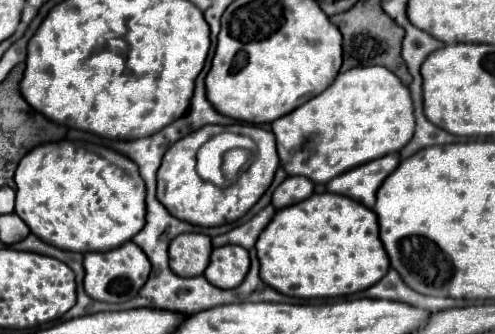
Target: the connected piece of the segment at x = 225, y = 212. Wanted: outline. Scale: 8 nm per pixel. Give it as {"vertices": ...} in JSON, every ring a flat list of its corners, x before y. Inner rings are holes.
{"vertices":[[230,124,230,126,204,126,188,136,184,136,182,140,178,140,176,144,172,144,172,148,168,148,168,152,162,158,162,166,158,170,158,200,160,204,178,220,184,220,188,224,194,226,220,226,220,224,230,224,240,220,258,200,260,196,268,190,268,186,272,184,274,172,278,168,278,154,276,154,276,142,272,132,264,130,264,128,256,128,256,126,248,126,248,124],[220,132,236,132,236,134,244,134,250,136,256,144,255,154,244,149,232,149,224,154,223,169,226,169,228,178,236,178,238,170,240,170,251,157,254,157,254,164,242,172,242,176,238,178,236,184,228,186,228,188,218,188,210,182,204,182,198,174,196,174,196,152,198,148,208,142,214,134]]}

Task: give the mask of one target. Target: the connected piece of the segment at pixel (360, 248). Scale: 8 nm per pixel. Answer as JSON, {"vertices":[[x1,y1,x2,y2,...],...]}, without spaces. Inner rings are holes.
{"vertices":[[330,192,312,194,300,204,282,208,256,242,260,278,286,296,338,298,370,288,390,270,378,236,378,220,370,208]]}

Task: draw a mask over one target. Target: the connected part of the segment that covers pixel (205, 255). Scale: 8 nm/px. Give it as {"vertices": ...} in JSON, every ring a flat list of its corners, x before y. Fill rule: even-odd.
{"vertices":[[180,234,170,244,170,268,174,274,200,276,210,260,212,244,204,234]]}

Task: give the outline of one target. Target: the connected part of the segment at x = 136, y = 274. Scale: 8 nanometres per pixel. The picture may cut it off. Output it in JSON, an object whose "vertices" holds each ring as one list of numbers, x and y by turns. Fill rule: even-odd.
{"vertices":[[126,242,108,252,86,252,84,270,86,270,84,290,90,298,110,304,122,304,132,300,138,294,138,290,144,286,150,274,150,262,134,242]]}

